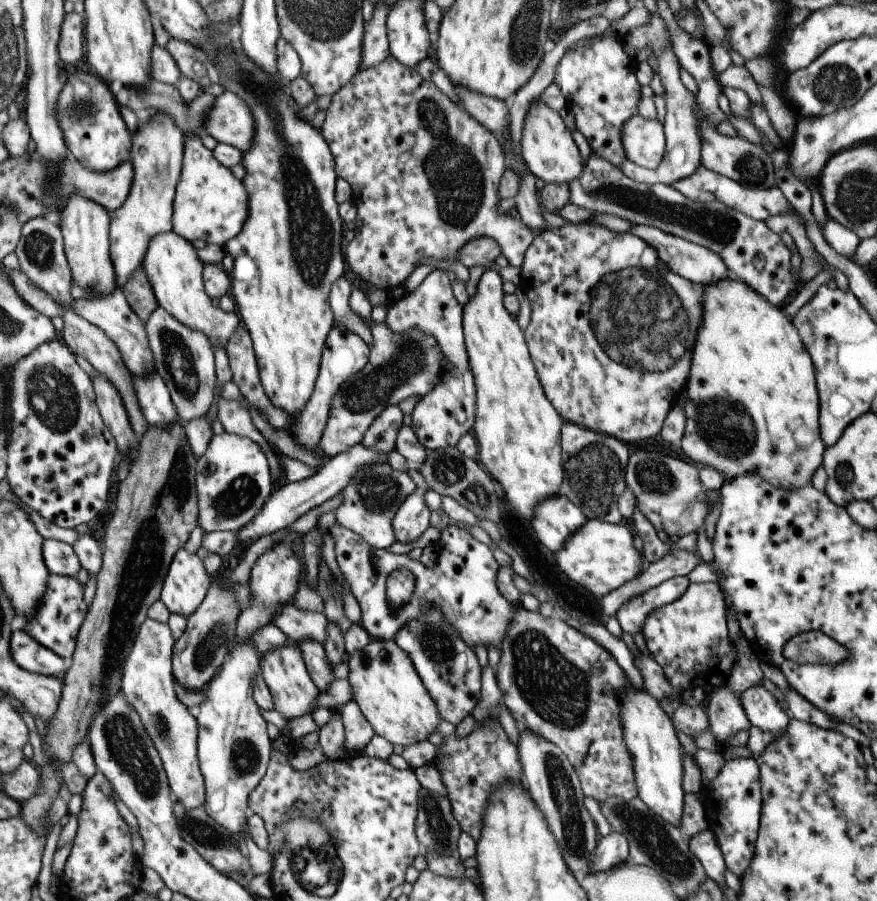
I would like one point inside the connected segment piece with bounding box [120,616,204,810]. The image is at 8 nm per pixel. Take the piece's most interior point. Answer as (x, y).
(146, 684)

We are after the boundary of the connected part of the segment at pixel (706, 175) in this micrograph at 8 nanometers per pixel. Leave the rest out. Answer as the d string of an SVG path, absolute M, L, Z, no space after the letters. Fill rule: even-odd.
M699 166L689 175L670 184L677 192L680 192L685 198L700 203L709 201L722 202L727 208L735 209L737 212L746 214L749 218L764 222L766 217L779 214L795 212L792 206L786 201L783 193L777 188L777 185L766 189L752 189L740 185L738 182L707 170L704 166Z

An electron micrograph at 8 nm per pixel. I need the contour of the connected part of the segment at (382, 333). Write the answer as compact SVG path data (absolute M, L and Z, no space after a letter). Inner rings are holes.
M383 323L373 324L372 343L368 347L368 361L357 374L350 376L333 393L329 414L325 421L318 452L328 459L345 452L361 442L370 422L389 405L397 405L409 396L426 395L440 381L442 352L434 336L417 329L395 335Z

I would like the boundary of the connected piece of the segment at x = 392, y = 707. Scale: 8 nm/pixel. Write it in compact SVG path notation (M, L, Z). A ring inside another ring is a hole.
M370 639L363 648L348 656L347 666L346 679L352 692L352 700L358 704L361 714L371 725L374 734L385 738L389 744L407 746L425 741L427 735L434 732L435 726L440 722L435 703L419 680L409 657L395 644L393 639Z

